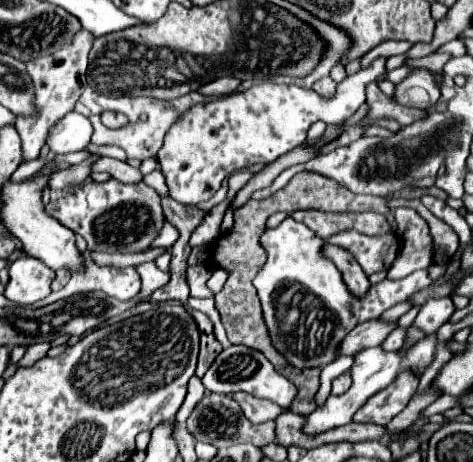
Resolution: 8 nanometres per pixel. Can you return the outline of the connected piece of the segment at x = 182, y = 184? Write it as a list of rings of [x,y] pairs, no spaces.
[[[376,58],[376,60],[372,60],[370,66],[360,68],[356,74],[352,74],[344,82],[340,82],[336,96],[332,96],[328,100],[318,96],[314,90],[302,90],[294,84],[288,86],[288,84],[268,84],[266,82],[266,84],[252,86],[242,94],[230,94],[226,98],[212,100],[208,104],[192,106],[168,130],[168,134],[164,138],[164,146],[158,152],[158,162],[162,166],[162,174],[166,176],[170,196],[174,200],[178,200],[182,204],[190,204],[190,206],[204,202],[220,188],[222,180],[228,178],[232,172],[252,166],[256,162],[268,164],[268,162],[276,160],[278,156],[286,154],[288,150],[296,148],[298,144],[302,144],[306,140],[306,132],[312,122],[316,122],[316,120],[324,120],[326,124],[344,122],[366,102],[366,86],[370,82],[378,80],[378,76],[382,76],[384,72],[386,72],[386,58]]]

